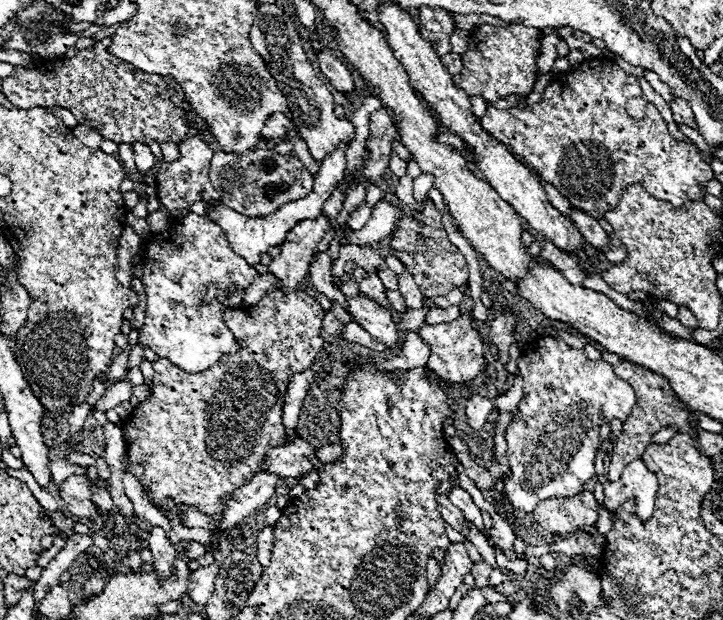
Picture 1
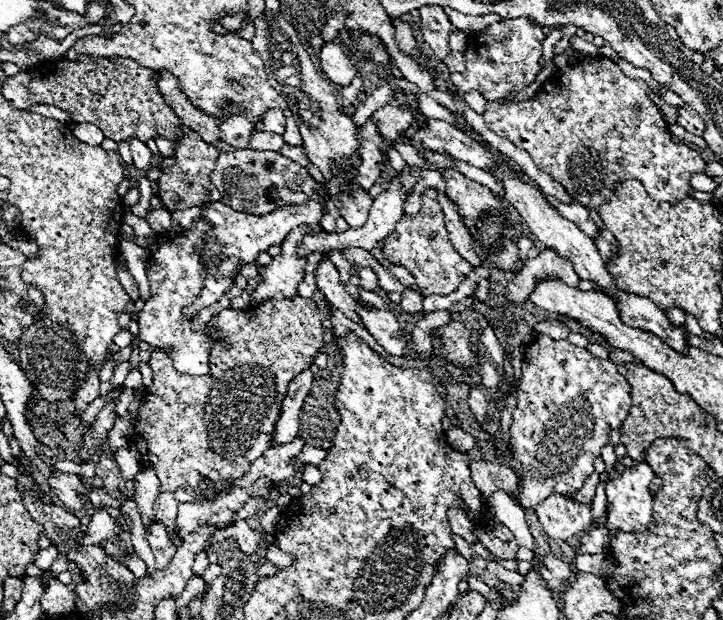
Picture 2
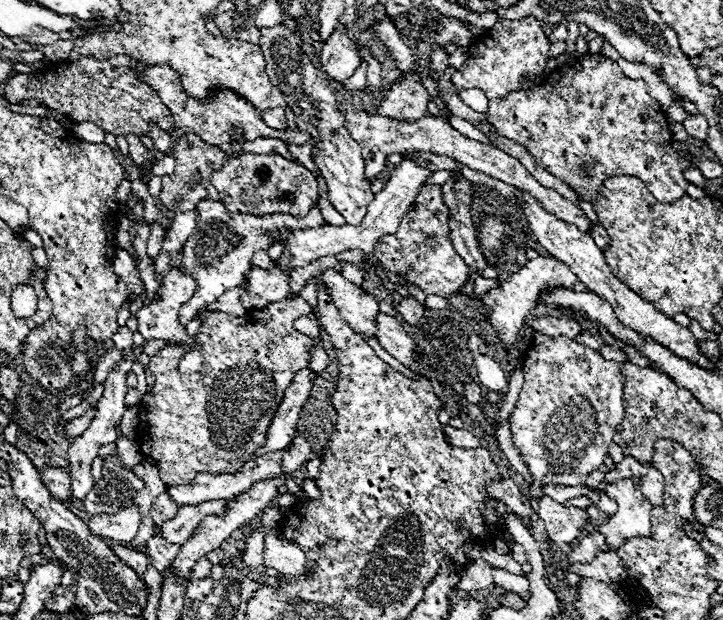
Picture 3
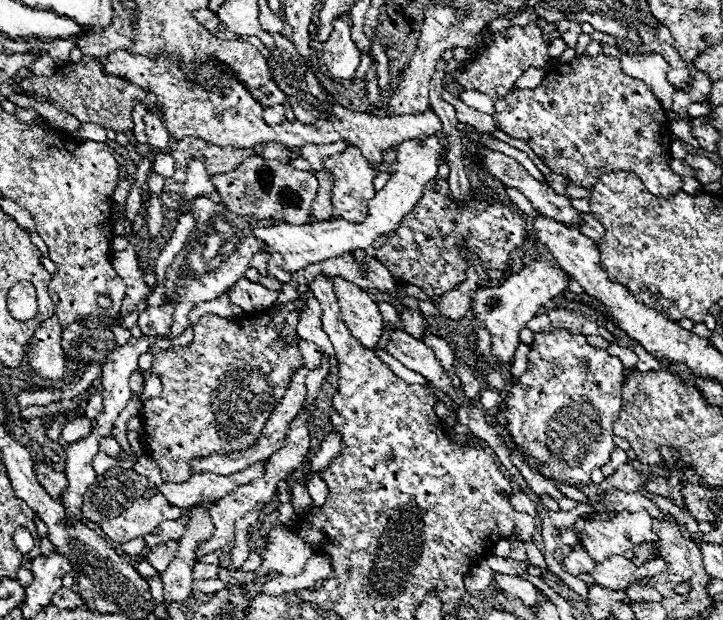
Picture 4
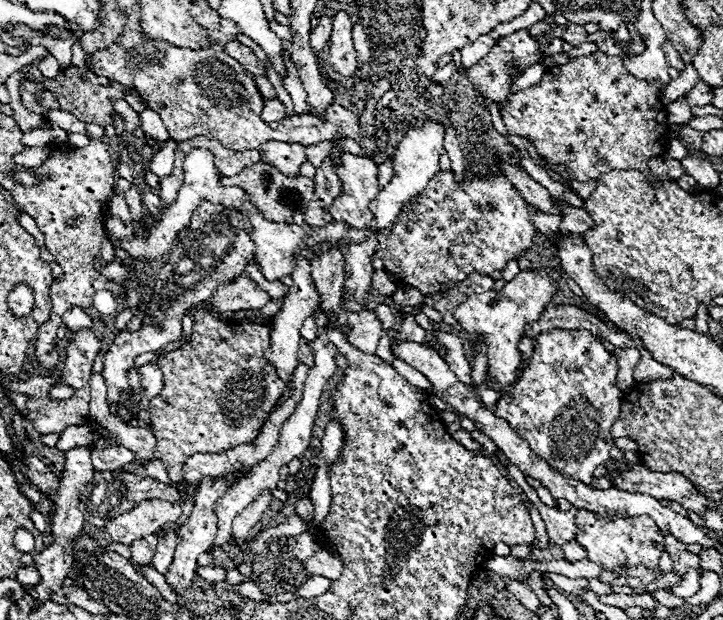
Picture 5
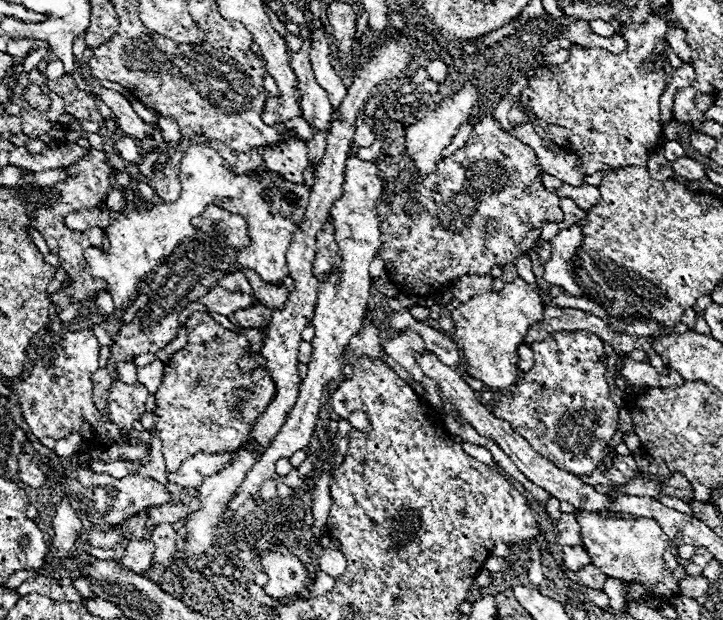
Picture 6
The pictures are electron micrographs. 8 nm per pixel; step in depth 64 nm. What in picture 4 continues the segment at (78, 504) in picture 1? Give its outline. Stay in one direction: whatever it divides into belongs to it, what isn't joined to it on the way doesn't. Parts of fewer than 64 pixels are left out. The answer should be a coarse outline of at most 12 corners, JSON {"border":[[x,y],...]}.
{"border":[[34,462],[34,474],[42,488],[60,498],[66,488],[64,472]]}

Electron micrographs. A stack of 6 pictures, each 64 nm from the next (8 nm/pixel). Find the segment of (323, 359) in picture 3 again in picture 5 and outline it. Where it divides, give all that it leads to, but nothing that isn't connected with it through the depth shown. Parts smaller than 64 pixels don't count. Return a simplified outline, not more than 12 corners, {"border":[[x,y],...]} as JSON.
{"border":[[308,340],[300,342],[298,358],[302,364],[312,366],[314,354]]}

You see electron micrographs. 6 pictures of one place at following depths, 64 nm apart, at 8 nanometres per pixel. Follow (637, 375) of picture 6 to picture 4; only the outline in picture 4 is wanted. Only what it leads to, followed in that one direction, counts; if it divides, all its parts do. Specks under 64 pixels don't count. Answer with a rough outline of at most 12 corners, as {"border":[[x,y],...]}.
{"border":[[639,344],[632,347],[640,372],[668,372],[664,362],[652,358]]}

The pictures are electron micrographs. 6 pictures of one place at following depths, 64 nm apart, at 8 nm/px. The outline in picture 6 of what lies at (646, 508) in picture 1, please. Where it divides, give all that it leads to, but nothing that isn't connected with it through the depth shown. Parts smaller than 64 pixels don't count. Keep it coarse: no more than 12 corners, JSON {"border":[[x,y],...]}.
{"border":[[576,516],[590,562],[610,578],[680,586],[664,566],[670,538],[652,518]]}

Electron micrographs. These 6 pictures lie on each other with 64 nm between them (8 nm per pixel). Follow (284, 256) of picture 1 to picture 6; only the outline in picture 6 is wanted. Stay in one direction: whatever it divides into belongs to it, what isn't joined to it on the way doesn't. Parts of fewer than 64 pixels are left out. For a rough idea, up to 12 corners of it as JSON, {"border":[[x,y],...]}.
{"border":[[212,288],[198,298],[210,312],[230,316],[256,306],[258,300],[240,292]]}

